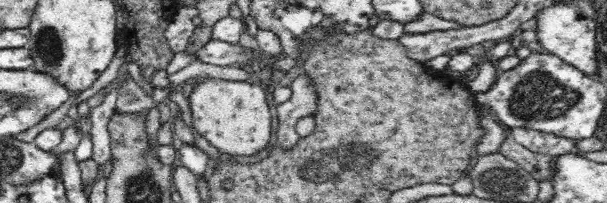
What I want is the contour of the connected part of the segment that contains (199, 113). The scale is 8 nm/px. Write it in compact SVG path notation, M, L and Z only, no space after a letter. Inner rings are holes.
M202 79L188 96L192 124L220 153L231 156L252 156L268 146L272 136L272 114L266 94L260 85L246 81Z

